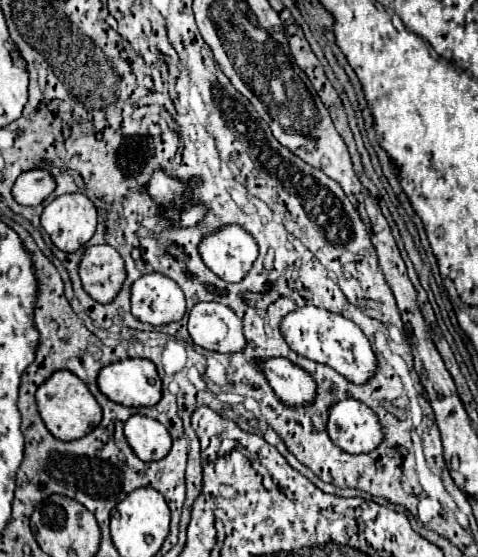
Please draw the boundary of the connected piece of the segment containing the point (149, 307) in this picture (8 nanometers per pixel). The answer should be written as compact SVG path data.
M149 272L131 286L131 314L153 326L169 324L185 316L185 296L177 282Z

